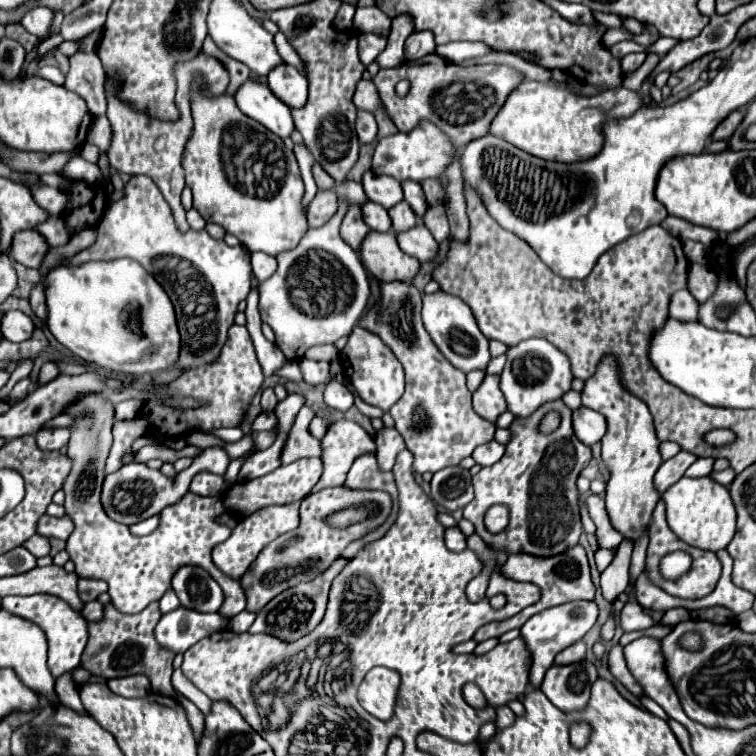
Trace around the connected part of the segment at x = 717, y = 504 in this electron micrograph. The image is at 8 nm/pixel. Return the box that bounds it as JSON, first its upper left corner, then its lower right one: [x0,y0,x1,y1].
[663,476,737,550]

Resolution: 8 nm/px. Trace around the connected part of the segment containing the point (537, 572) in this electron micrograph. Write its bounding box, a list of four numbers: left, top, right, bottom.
[475,544,595,642]

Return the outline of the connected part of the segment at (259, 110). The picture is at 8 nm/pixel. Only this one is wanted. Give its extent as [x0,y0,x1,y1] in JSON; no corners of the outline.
[235,80,295,140]

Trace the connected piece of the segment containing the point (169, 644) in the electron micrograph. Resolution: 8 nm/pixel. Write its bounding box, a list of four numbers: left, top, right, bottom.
[155,608,229,654]

